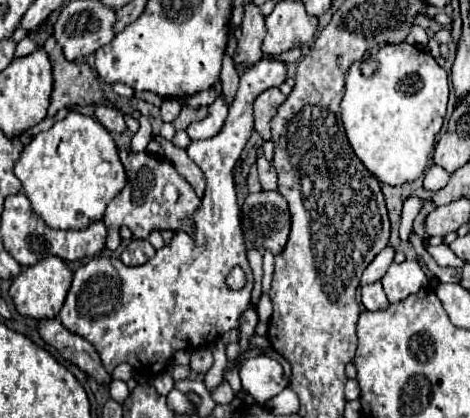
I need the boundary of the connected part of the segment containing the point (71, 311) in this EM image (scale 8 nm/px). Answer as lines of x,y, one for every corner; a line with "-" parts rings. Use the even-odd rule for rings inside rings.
264,56
240,76
240,88
224,128
214,138
192,142
186,148
206,176
206,194
194,216
196,230
192,236
174,234
172,242
144,266
132,268
118,258
94,258
74,272
72,288
58,316
70,332
96,348
108,372
120,362
128,362
144,376
160,374
174,352
208,346
238,326
238,318
250,302
254,276
246,260
232,172
254,130
252,102
264,90
280,86
286,76
286,62
-
234,266
240,266
246,274
246,284
240,290
232,290
226,284
226,276

